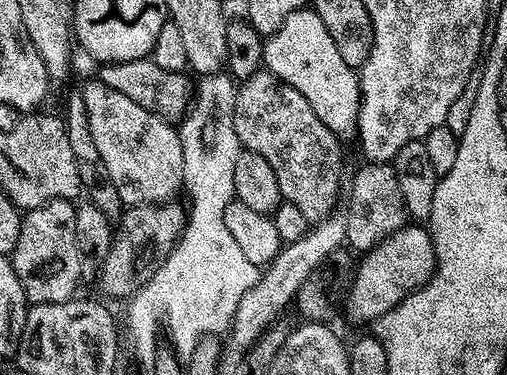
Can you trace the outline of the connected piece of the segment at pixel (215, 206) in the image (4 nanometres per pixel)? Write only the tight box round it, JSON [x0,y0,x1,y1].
[125,71,261,359]

